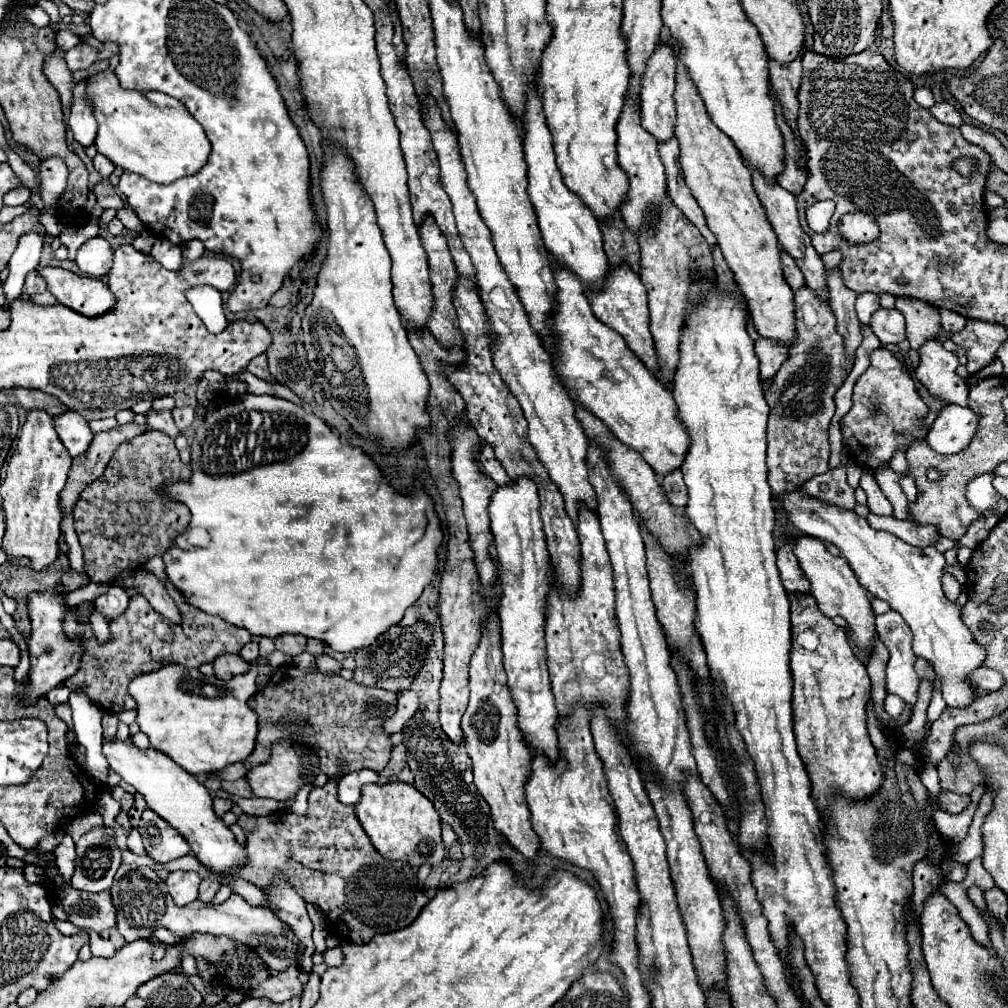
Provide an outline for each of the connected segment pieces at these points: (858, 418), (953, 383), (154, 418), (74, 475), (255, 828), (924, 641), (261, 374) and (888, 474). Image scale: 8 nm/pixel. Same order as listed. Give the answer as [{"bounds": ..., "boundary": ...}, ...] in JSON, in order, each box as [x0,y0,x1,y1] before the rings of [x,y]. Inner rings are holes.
[{"bounds":[843,348,927,470],"boundary":[[[879,348],[871,354],[871,368],[857,380],[853,392],[853,406],[843,418],[843,444],[851,450],[855,460],[875,470],[877,466],[891,460],[895,450],[907,450],[911,440],[924,439],[925,430],[917,426],[917,418],[927,414],[927,406],[915,390],[915,382],[905,368],[891,352]]]},{"bounds":[917,338,969,406],"boundary":[[[935,338],[925,340],[917,352],[917,378],[923,382],[923,386],[927,386],[933,396],[943,398],[949,404],[969,406],[969,386],[955,374],[959,358],[945,350]]]},{"bounds":[147,410,183,438],"boundary":[[[149,410],[149,412],[147,412],[147,424],[149,424],[149,428],[153,428],[153,430],[165,432],[169,438],[179,438],[179,436],[183,434],[183,432],[175,426],[173,416],[171,416],[169,410],[163,410],[163,412],[153,412],[153,410]]]},{"bounds":[59,424,147,514],"boundary":[[[125,424],[125,426],[117,426],[111,432],[99,432],[95,434],[89,450],[83,456],[73,458],[73,466],[69,470],[69,480],[65,484],[65,488],[61,490],[59,496],[59,506],[63,514],[69,514],[75,508],[75,502],[81,494],[81,490],[97,480],[105,466],[109,464],[113,452],[117,450],[117,446],[125,440],[135,438],[137,434],[141,434],[147,426],[139,426],[139,424]]]},{"bounds":[237,774,429,944],"boundary":[[[337,774],[337,776],[329,778],[325,786],[311,790],[309,812],[305,816],[293,814],[293,812],[283,812],[283,810],[269,814],[269,816],[241,814],[237,824],[245,830],[245,836],[249,842],[249,856],[247,856],[247,864],[243,864],[243,868],[239,868],[237,874],[259,888],[267,888],[275,870],[287,872],[287,876],[291,878],[291,884],[297,888],[297,892],[303,896],[305,902],[317,904],[327,914],[329,922],[343,920],[345,922],[343,936],[351,938],[355,944],[365,944],[375,934],[395,932],[395,930],[409,926],[419,916],[421,908],[429,900],[417,888],[415,870],[405,862],[385,860],[375,850],[369,836],[361,828],[353,806],[339,802],[337,784],[341,778],[343,778],[343,774]]]},{"bounds":[777,486,985,706],"boundary":[[[803,486],[781,494],[777,502],[783,510],[781,514],[799,532],[827,544],[835,544],[841,550],[841,556],[849,562],[861,586],[875,598],[889,602],[889,606],[903,616],[913,632],[913,652],[929,660],[935,674],[943,680],[941,694],[947,706],[969,706],[975,696],[967,676],[983,664],[985,652],[979,644],[975,644],[971,632],[961,622],[961,606],[949,602],[941,590],[941,578],[945,574],[943,554],[933,546],[917,548],[885,530],[875,530],[869,526],[867,518],[855,514],[853,510],[845,510],[821,498],[809,496]]]},{"bounds":[245,354,277,384],"boundary":[[[259,354],[255,360],[251,360],[251,364],[245,368],[247,372],[255,374],[257,378],[269,382],[269,384],[277,384],[277,380],[271,376],[269,372],[269,364],[267,364],[267,354]]]},{"bounds":[875,464,907,520],"boundary":[[[885,464],[883,468],[879,468],[879,472],[875,472],[875,478],[883,494],[889,498],[889,502],[895,508],[893,516],[905,520],[907,518],[907,496],[899,484],[899,474],[895,474],[895,470],[889,464]]]}]

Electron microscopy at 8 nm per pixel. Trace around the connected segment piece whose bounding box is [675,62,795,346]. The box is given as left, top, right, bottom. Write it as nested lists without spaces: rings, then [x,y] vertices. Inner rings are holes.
[[[677,62],[677,122],[675,136],[681,146],[681,168],[691,194],[705,212],[709,230],[717,236],[723,256],[735,276],[741,294],[747,300],[755,330],[763,338],[775,338],[783,344],[791,344],[795,338],[795,306],[793,290],[783,278],[779,264],[779,242],[765,216],[765,210],[753,190],[751,174],[741,162],[741,154],[735,144],[723,134],[707,116],[705,104],[691,82],[687,70]]]

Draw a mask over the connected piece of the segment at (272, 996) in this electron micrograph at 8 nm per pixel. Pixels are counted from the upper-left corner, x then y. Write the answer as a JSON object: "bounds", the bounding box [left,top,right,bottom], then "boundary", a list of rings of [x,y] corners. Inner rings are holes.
{"bounds":[249,966,303,1002],"boundary":[[[291,966],[281,974],[273,974],[263,984],[257,984],[253,990],[249,990],[249,996],[263,996],[273,1002],[285,1002],[295,996],[301,996],[303,984],[299,982],[299,968]]]}

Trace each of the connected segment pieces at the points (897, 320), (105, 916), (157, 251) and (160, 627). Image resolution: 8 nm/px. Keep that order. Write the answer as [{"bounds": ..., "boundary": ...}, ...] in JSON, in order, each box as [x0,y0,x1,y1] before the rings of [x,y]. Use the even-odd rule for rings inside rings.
[{"bounds":[871,308,905,344],"boundary":[[[879,308],[871,316],[871,330],[881,344],[899,344],[905,340],[905,318],[895,308]]]},{"bounds":[59,884,117,932],"boundary":[[[63,884],[59,890],[59,900],[63,902],[69,922],[77,928],[91,928],[95,932],[109,930],[117,924],[117,908],[107,892],[79,892],[71,884]]]},{"bounds":[151,240,181,270],"boundary":[[[155,240],[151,256],[165,268],[169,270],[179,270],[181,268],[181,246],[169,242],[169,240]]]},{"bounds":[63,578,253,712],"boundary":[[[165,578],[165,586],[167,586],[169,596],[175,600],[175,604],[181,612],[181,624],[173,624],[173,622],[165,620],[157,610],[149,608],[147,600],[141,594],[137,594],[129,600],[129,608],[121,616],[117,616],[115,620],[109,622],[111,642],[105,646],[99,646],[95,636],[89,632],[89,624],[87,624],[89,606],[93,606],[93,604],[81,604],[77,608],[79,616],[73,616],[73,614],[67,616],[65,624],[63,624],[65,632],[69,636],[81,636],[87,640],[85,640],[85,654],[81,658],[81,668],[77,670],[75,676],[71,676],[65,682],[65,686],[75,690],[83,684],[83,688],[87,690],[91,700],[95,700],[97,704],[101,704],[101,708],[105,708],[109,712],[133,710],[135,700],[131,700],[127,686],[135,674],[151,672],[165,664],[181,664],[187,668],[199,668],[201,664],[213,662],[221,654],[227,654],[227,652],[237,654],[247,642],[253,640],[251,632],[247,632],[245,628],[235,628],[217,616],[191,608],[191,604],[187,604],[187,600],[183,600],[183,592],[179,592],[171,584],[171,580]]]}]

